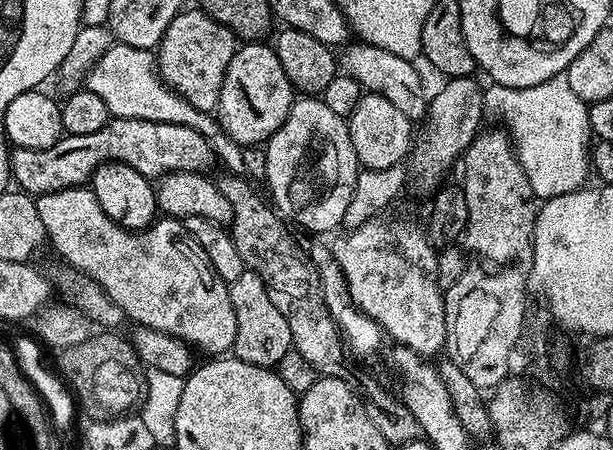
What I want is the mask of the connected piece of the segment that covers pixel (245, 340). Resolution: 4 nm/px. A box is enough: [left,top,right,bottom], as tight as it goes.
[228,269,293,369]

